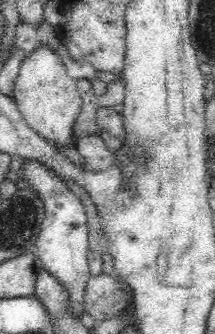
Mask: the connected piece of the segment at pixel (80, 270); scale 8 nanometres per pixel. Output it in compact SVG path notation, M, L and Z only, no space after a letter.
M22 160L21 168L24 168L23 178L30 180L31 189L35 189L43 200L46 207L46 218L41 224L37 240L37 253L40 262L46 266L69 291L69 299L71 299L71 311L75 316L79 317L84 310L84 296L86 293L86 285L90 278L91 270L87 263L89 256L89 238L87 232L87 218L81 200L74 196L69 189L66 188L61 178L49 172L49 168L40 166L41 162L33 160Z

